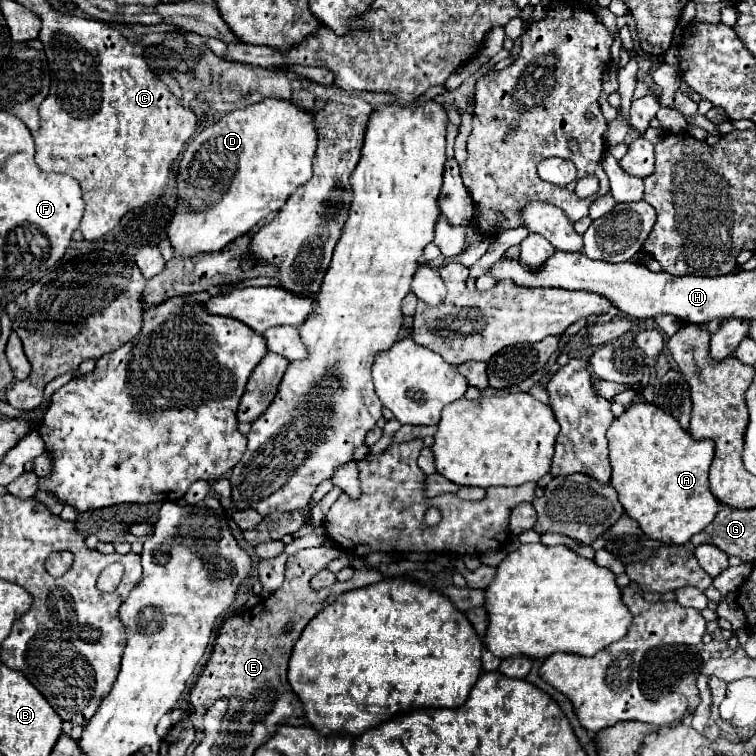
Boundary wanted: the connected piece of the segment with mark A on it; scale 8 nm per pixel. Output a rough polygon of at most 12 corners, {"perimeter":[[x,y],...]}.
{"perimeter":[[632,403],[612,485],[642,531],[684,545],[720,507],[710,439]]}

